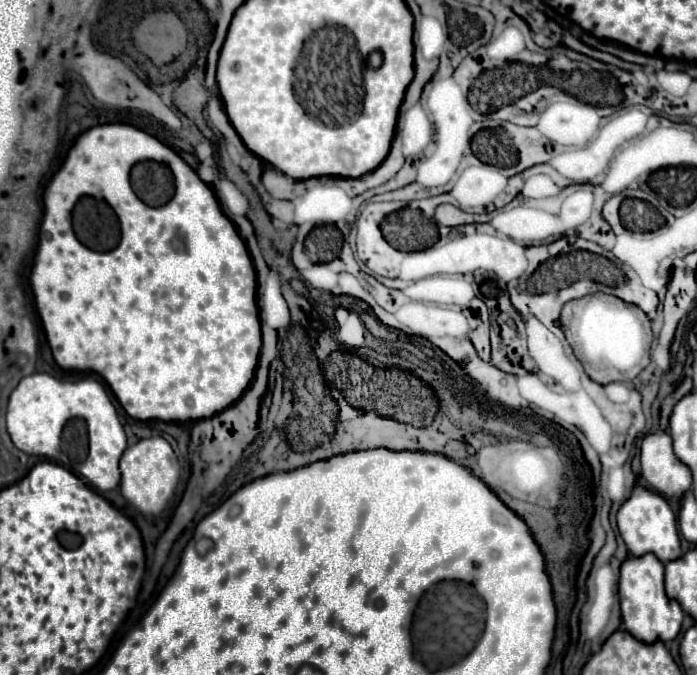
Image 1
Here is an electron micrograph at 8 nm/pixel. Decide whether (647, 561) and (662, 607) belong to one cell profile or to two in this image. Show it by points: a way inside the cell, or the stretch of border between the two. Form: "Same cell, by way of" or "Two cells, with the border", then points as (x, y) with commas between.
Same cell, by way of (657, 580)

